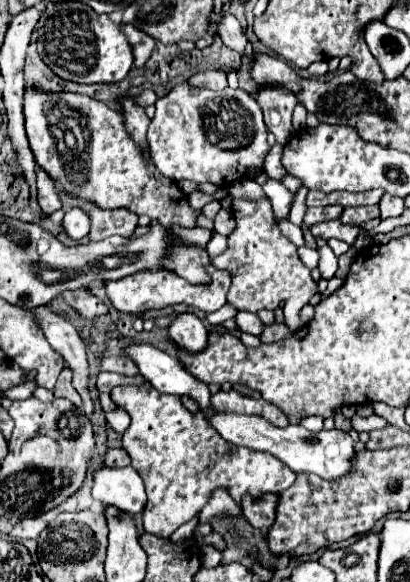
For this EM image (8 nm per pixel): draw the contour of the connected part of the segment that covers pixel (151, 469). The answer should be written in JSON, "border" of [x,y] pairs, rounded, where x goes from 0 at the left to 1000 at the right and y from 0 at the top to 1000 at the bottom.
{"border":[[[361,656],[346,663],[278,663],[268,680],[273,680],[278,694],[298,698],[322,715],[322,729],[298,749],[298,770],[322,787],[322,804],[351,825],[356,852],[361,852],[361,866],[351,873],[351,911],[376,921],[410,924],[434,904],[478,890],[483,880],[517,856],[522,842],[532,842],[532,838],[556,842],[566,859],[576,866],[585,866],[600,849],[634,852],[649,845],[688,845],[722,825],[722,811],[707,808],[693,794],[678,794],[678,787],[668,787],[663,780],[561,766],[561,759],[551,759],[522,739],[522,732],[512,732],[512,725],[493,704],[468,711],[463,704],[454,704],[444,698],[434,680],[390,677]]]}

